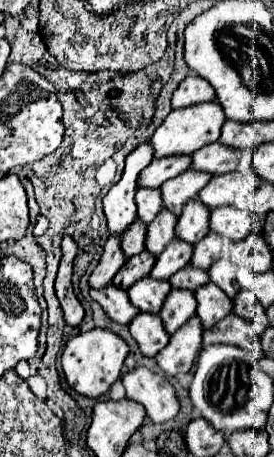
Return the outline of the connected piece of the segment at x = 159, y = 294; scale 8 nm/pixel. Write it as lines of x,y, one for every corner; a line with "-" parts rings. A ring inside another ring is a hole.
144,277
138,281
134,287
128,289
128,297
144,313
160,313
168,293
170,293
170,283
168,281
154,281
152,277

